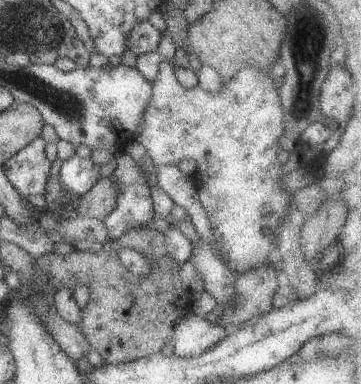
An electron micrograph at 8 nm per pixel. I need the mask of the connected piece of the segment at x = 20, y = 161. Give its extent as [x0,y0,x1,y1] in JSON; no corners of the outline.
[2,136,49,198]

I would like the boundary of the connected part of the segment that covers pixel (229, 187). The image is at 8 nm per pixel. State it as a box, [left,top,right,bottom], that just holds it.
[135,59,291,273]

